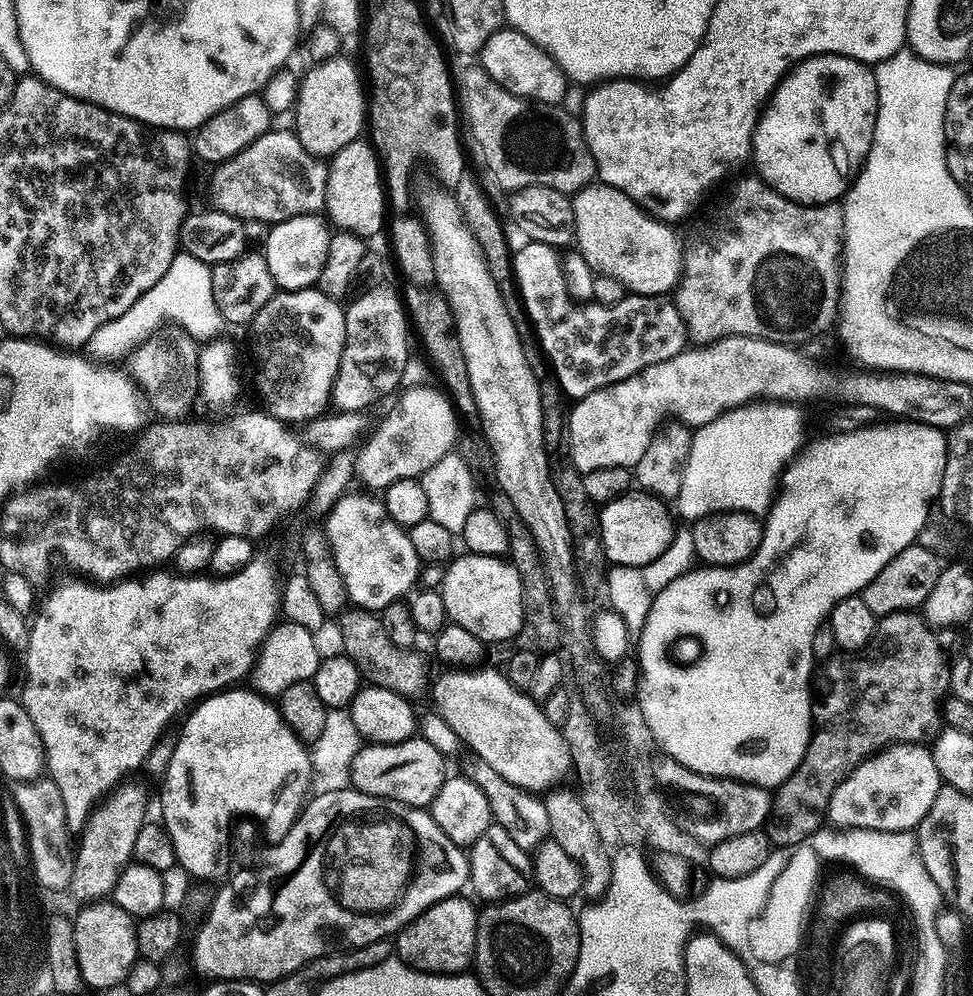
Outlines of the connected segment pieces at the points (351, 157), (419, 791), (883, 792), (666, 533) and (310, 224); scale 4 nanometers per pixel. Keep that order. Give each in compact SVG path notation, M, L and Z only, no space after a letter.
M367 139L342 146L342 150L330 158L323 211L339 231L353 232L365 238L382 232L386 224L386 185L382 179L381 161Z
M419 738L403 740L397 744L365 743L351 767L351 787L359 792L374 794L383 800L397 800L412 808L427 809L438 790L444 785L446 757L430 742Z
M889 744L863 760L834 790L826 817L837 829L873 828L879 832L912 832L926 818L942 781L934 766L931 747L924 744Z
M630 490L603 505L598 512L598 523L607 563L632 567L653 562L670 546L677 532L677 525L672 525L672 516L674 520L673 509L661 497L643 490Z
M320 214L295 216L271 225L267 232L262 251L277 289L297 292L319 285L322 266L326 266L326 250L330 250L332 232L329 221Z

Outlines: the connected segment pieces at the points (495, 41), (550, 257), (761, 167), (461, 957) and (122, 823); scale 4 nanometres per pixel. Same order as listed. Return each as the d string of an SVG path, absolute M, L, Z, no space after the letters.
M512 26L499 28L494 34L490 34L490 38L486 38L486 46L478 54L478 62L486 70L486 74L490 74L490 78L494 78L494 82L498 82L498 86L510 90L510 94L538 104L560 106L565 103L564 95L567 94L568 87L570 87L567 75L560 69L560 63L556 61L555 56L546 54L546 50L539 48L536 41L530 39L526 32L519 32Z
M537 240L524 242L520 249L515 249L512 258L512 275L516 278L516 286L520 290L520 298L524 302L524 311L527 312L529 320L532 322L535 339L538 341L539 347L542 349L543 355L546 357L547 363L550 365L550 372L556 375L556 380L560 383L560 388L566 395L571 398L579 398L588 396L594 390L605 388L608 384L614 382L622 382L626 378L630 378L634 374L638 374L642 370L646 370L646 366L654 366L654 362L666 362L666 358L674 358L678 353L683 352L689 343L688 328L684 325L682 314L676 309L675 303L671 299L664 296L637 296L635 294L625 295L622 302L617 304L597 304L595 302L577 302L573 300L572 295L566 290L566 282L564 281L564 271L560 265L561 257L556 256L557 249L551 244L543 244Z
M821 54L810 56L807 60L799 61L777 84L772 95L768 97L768 103L764 105L760 121L756 124L756 129L752 135L752 155L751 163L756 163L755 171L765 184L770 185L775 192L782 194L788 200L793 200L795 204L829 204L841 199L844 193L852 187L852 181L856 179L863 163L868 159L868 151L874 138L876 129L876 115L878 114L878 86L876 85L876 73L869 65L863 64L860 60L855 60L849 56L833 56L831 54Z
M457 894L440 900L400 929L394 940L395 955L419 972L435 972L445 976L467 973L476 955L478 908L462 897Z
M123 781L108 792L101 804L92 809L80 830L73 857L74 870L68 887L80 902L96 902L111 895L121 869L133 857L134 841L148 818L148 794L142 785L130 781Z

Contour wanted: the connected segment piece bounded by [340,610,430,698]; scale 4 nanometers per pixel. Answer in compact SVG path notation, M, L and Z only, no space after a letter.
M352 610L343 617L343 620L344 625L340 628L340 640L344 643L343 655L354 661L361 677L369 685L389 688L399 696L409 698L417 698L416 696L422 695L424 688L426 692L430 684L427 662L416 653L415 647L403 648L395 645L387 636L386 630L383 629L383 622L379 615L367 610Z

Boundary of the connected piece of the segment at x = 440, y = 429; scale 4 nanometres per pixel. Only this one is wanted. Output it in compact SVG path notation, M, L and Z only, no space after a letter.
M439 387L406 388L395 397L396 405L385 414L384 421L365 442L364 449L355 453L355 479L368 487L365 489L383 490L399 480L419 478L438 462L438 458L457 447L458 413L451 399Z

